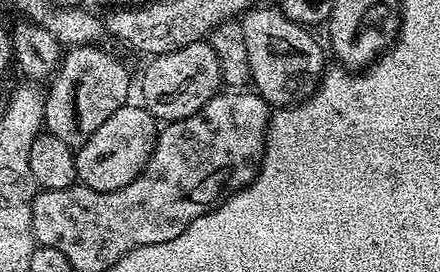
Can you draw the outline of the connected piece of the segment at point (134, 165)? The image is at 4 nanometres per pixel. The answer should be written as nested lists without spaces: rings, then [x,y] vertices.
[[[128,103],[122,105],[84,145],[78,146],[75,154],[75,176],[82,184],[93,191],[117,191],[143,172],[155,150],[155,140],[159,137],[160,126],[156,118],[142,104]]]

